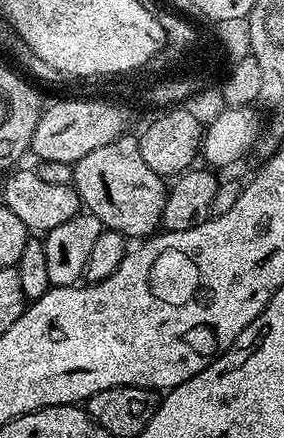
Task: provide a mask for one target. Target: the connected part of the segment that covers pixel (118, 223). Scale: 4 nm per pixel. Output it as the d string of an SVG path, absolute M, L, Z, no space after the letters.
M137 135L121 136L108 142L108 146L100 146L100 150L92 150L92 154L84 154L84 158L80 158L77 164L73 165L73 169L73 185L82 200L82 208L89 215L98 216L103 229L111 228L127 238L133 238L133 236L149 238L159 231L168 184L163 177L156 174L156 170L151 170L144 162Z

